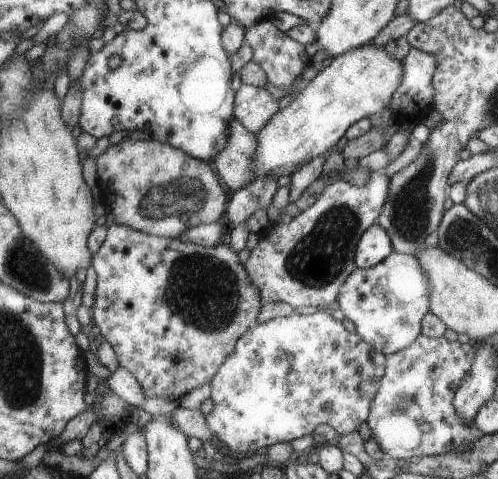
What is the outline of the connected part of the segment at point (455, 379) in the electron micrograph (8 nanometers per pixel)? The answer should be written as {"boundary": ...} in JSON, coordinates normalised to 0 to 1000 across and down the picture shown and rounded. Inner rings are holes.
{"boundary":[[[837,701],[807,731],[771,747],[771,781],[761,793],[757,818],[745,835],[735,885],[745,898],[745,916],[771,950],[793,960],[821,960],[841,952],[886,952],[898,944],[938,944],[942,931],[966,910],[950,881],[930,881],[910,852],[914,814],[938,783],[950,758],[952,718],[922,718],[890,704]]]}

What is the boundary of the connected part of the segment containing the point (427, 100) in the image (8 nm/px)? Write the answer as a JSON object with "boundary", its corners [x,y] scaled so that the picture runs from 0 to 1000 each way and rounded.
{"boundary":[[[823,100],[817,115],[805,125],[805,171],[797,175],[793,192],[785,196],[781,215],[773,230],[785,230],[787,248],[809,261],[813,253],[833,255],[845,248],[871,228],[869,184],[865,184],[865,159],[873,146],[873,121],[865,113],[853,113],[845,104]]]}

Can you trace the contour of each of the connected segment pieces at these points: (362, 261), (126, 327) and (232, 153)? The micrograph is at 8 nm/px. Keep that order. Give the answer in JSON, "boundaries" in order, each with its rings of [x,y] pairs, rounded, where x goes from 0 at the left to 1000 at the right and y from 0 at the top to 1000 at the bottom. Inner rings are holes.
{"boundaries":[[[[751,466],[721,497],[711,528],[711,555],[715,562],[749,557],[787,528],[781,493]]],[[[223,468],[213,478],[213,493],[195,526],[185,530],[181,566],[189,578],[193,597],[189,630],[183,639],[183,670],[199,687],[199,704],[223,722],[235,758],[251,768],[259,781],[267,783],[289,820],[291,831],[323,829],[357,833],[359,827],[376,823],[380,814],[400,810],[410,802],[420,802],[448,752],[468,735],[472,714],[496,689],[514,676],[514,664],[522,651],[524,630],[516,605],[504,597],[492,572],[490,555],[480,549],[476,528],[456,516],[454,503],[434,514],[402,514],[380,505],[363,505],[357,497],[311,495],[291,491],[267,480],[267,476],[247,474],[239,468]]],[[[466,244],[456,259],[456,292],[444,317],[432,317],[420,340],[436,359],[446,386],[472,401],[490,392],[504,367],[504,317],[512,313],[512,282],[496,276],[488,263]]]]}

